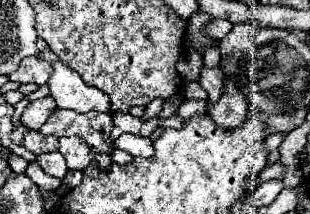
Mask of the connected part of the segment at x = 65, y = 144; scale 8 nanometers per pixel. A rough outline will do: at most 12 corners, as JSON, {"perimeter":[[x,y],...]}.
{"perimeter":[[62,137],[58,151],[68,169],[84,171],[96,161],[102,171],[110,155],[92,153],[80,137]]}

